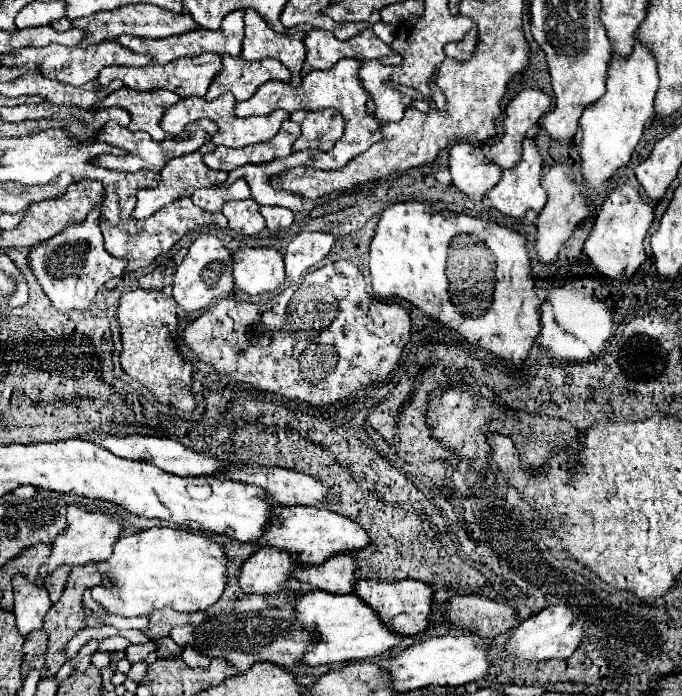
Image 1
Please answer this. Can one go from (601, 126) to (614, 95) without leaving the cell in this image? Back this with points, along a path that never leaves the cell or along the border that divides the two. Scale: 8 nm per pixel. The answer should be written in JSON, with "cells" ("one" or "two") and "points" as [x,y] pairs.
{"cells":"one","points":[[610,111]]}

